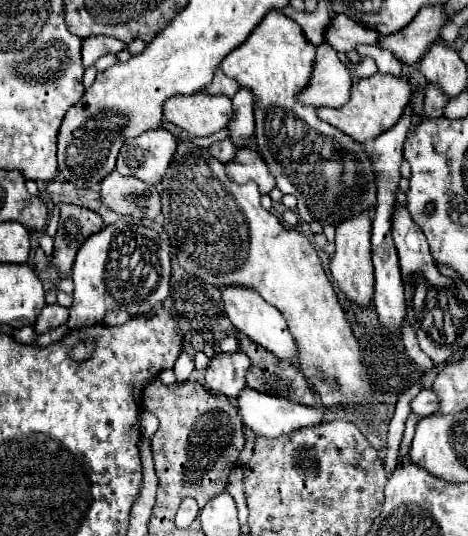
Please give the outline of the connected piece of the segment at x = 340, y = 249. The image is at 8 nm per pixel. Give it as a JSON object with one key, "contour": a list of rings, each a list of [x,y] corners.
{"contour":[[[366,211],[336,225],[336,251],[330,261],[330,273],[350,301],[362,307],[372,303],[374,269],[372,269],[372,259],[370,259],[370,217]]]}

